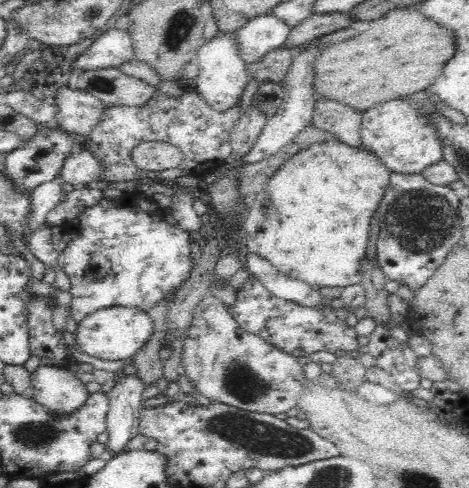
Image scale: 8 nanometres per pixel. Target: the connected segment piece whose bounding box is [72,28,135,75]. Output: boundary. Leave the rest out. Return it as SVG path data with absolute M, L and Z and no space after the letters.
M127 29L104 31L74 62L74 75L109 67L118 67L133 59L134 49Z

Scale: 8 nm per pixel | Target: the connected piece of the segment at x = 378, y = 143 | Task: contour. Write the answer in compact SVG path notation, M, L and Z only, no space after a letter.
M418 94L410 97L400 97L384 103L374 105L362 113L360 125L361 144L368 151L374 153L393 173L414 174L421 173L428 166L440 162L443 158L440 135L434 123L426 121L427 114L438 112L434 94L422 94L422 100L416 100Z

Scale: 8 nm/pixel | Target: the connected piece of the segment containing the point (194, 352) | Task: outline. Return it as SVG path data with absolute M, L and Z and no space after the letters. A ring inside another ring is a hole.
M208 294L198 303L186 333L181 364L197 393L212 402L270 415L286 413L298 403L305 380L302 364L261 336L243 331L218 296Z

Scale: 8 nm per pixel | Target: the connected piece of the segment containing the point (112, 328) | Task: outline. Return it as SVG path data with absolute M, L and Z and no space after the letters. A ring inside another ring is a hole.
M110 307L99 308L77 324L76 346L90 356L102 360L126 360L138 352L152 336L152 317L138 308Z

